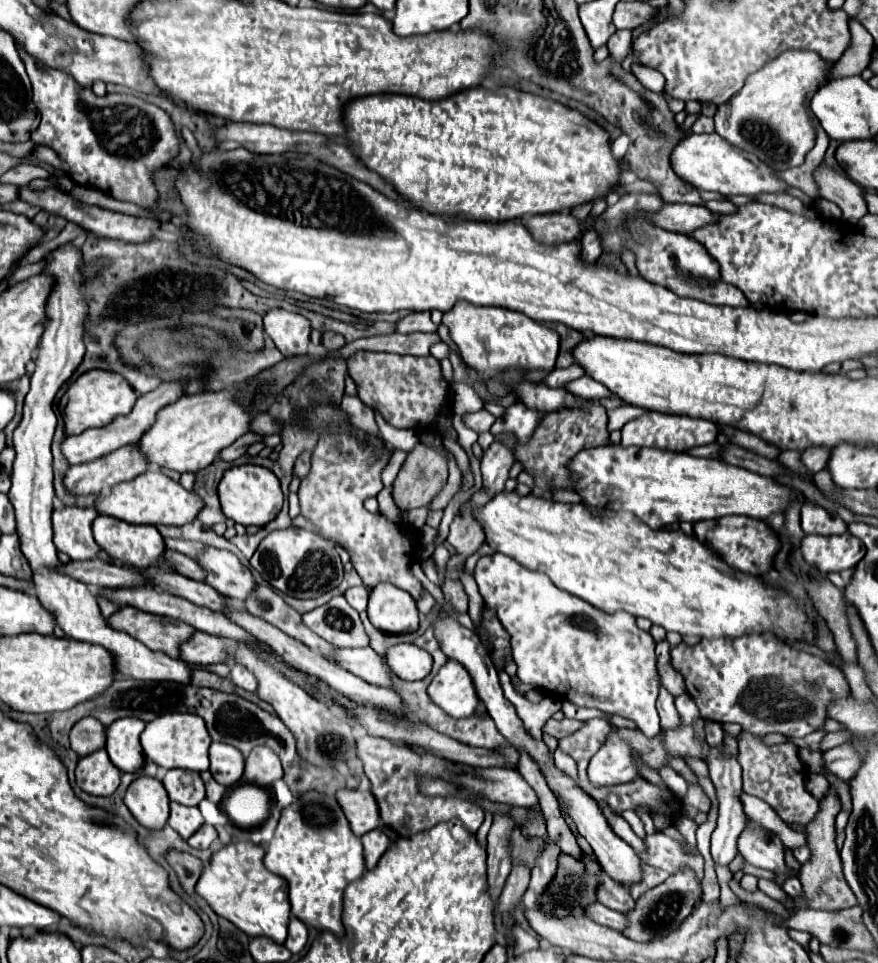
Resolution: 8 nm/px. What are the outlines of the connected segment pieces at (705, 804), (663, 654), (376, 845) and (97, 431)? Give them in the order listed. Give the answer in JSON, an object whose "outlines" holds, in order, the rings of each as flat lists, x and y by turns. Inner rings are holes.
{"outlines":[[[688,783,688,792,683,798,684,804,694,806,700,811,708,812,711,808,711,801,704,791,700,788,695,787,691,783]],[[662,640,662,642,656,644,656,656,658,656,658,672,660,672,660,678,662,678,662,686,672,696,684,694,686,692,684,678,670,664,670,648,668,648,666,640]],[[376,828,376,830,368,832,368,834,364,834,364,836,360,838,360,842,362,842,362,848,364,848,366,868,372,870,372,868,378,864,380,856,388,850,390,840,388,840,388,836,386,836,380,828]],[[182,380,162,382,156,390,148,392,148,394,142,394,136,400,136,406,132,408,132,412,128,416,118,416,114,422,110,422,104,428,92,428,92,430,86,430,86,432,78,434,78,436,68,436,64,440,64,444,62,444,62,452,64,452,66,460,70,464,82,464,82,462,88,462,88,460,96,460,100,456,106,456,106,454,114,452,120,446,138,442,140,440,140,434,144,434,144,430,148,430,148,426,152,426,158,410,162,410,164,406,176,402,182,394,184,394,184,382]]]}

